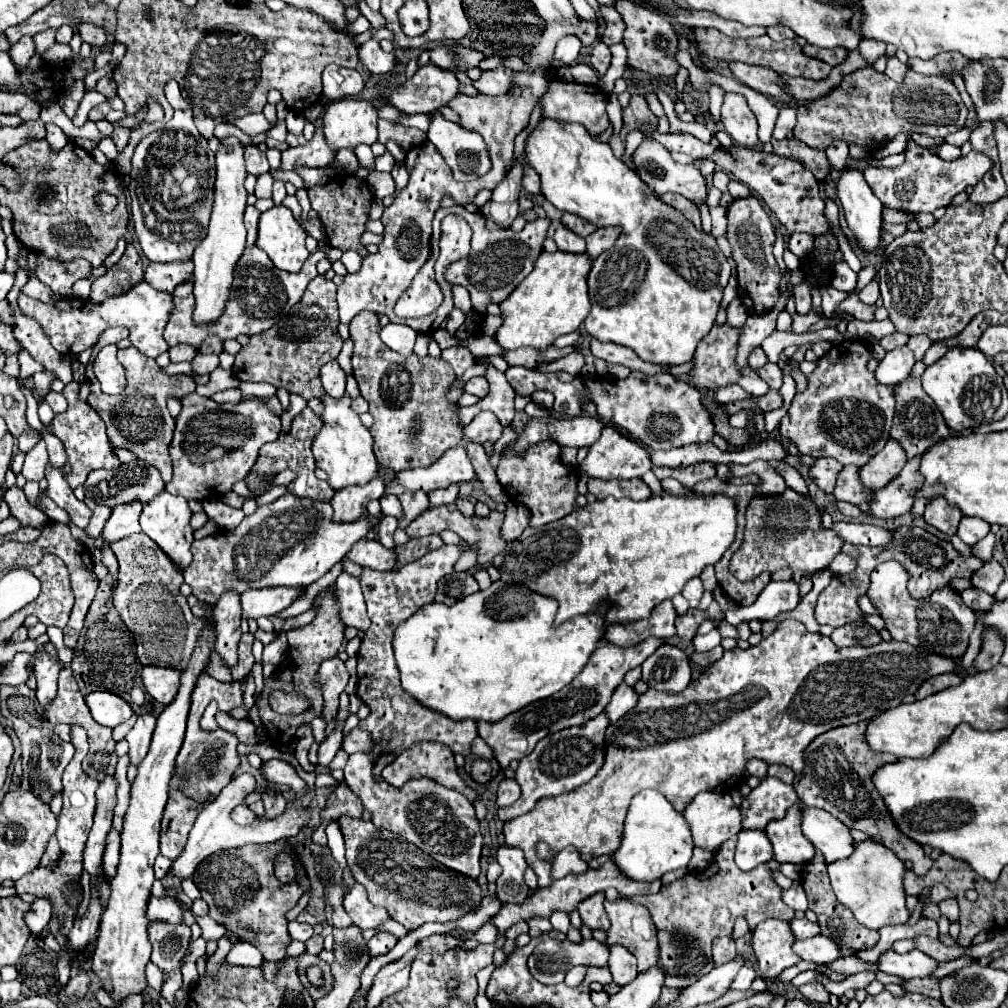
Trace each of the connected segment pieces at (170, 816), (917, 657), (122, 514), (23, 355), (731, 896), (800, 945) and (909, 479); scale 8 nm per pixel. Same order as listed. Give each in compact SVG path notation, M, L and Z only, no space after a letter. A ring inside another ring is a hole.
M169 790L169 800L161 820L161 854L163 856L175 860L181 854L197 814L209 802L213 802L213 798L205 798L201 806L193 806L191 802L187 802L181 790Z
M783 620L777 630L761 640L761 644L757 646L751 646L747 650L741 650L741 648L733 648L733 650L727 650L717 662L713 662L713 666L709 666L695 682L691 682L683 692L679 694L667 694L667 692L657 692L657 690L647 690L645 694L639 696L637 700L637 706L633 710L629 710L629 714L625 714L619 722L611 724L609 730L605 732L605 762L603 762L603 768L595 774L595 778L589 780L589 784L569 792L569 794L563 794L563 796L557 796L557 798L541 798L537 802L537 806L527 812L525 816L517 816L509 822L505 822L505 844L507 846L517 846L525 852L525 860L529 864L529 868L533 868L533 872L538 877L538 887L549 886L553 882L551 878L551 868L553 868L553 858L567 846L573 846L579 856L589 862L593 858L599 858L603 854L613 854L613 850L617 850L619 846L619 836L621 836L621 824L625 820L625 814L629 810L629 804L633 800L633 796L645 788L651 788L651 790L657 790L661 794L665 794L665 798L669 798L669 802L673 804L673 808L677 812L683 812L687 802L699 794L699 792L721 792L723 786L725 786L725 792L727 790L733 790L739 782L739 778L743 780L745 772L747 772L747 762L757 758L757 760L763 760L767 764L785 764L789 766L795 774L799 774L803 770L803 750L805 746L819 734L831 730L831 728L837 728L837 726L845 726L845 724L853 724L853 722L863 722L863 720L869 720L869 718L875 718L877 714L889 710L889 708L895 708L901 704L903 696L907 694L913 694L917 690L917 686L921 682L925 682L927 678L931 676L937 676L937 674L943 674L943 672L951 672L955 668L955 660L949 660L949 658L943 658L943 656L937 656L937 654L931 654L927 650L917 650L915 646L911 644L905 644L905 642L881 642L877 646L853 646L853 648L837 648L829 636L823 636L823 634L811 634L805 630L805 626L797 620ZM539 842L545 842L553 854L553 858L549 858L549 862L541 862L541 858L537 858L537 844Z
M133 502L129 506L115 506L113 512L111 512L111 518L109 522L105 524L103 532L101 532L101 538L103 538L103 546L97 546L93 548L91 556L95 562L101 560L103 552L109 548L109 544L117 542L119 538L125 538L129 534L135 534L135 532L141 532L141 526L139 526L139 514L141 514L141 504L139 502Z
M22 350L18 354L18 361L20 364L20 378L26 379L34 373L34 368L44 368L44 366L30 357L26 350Z
M725 842L717 852L715 862L701 874L685 874L673 884L663 886L657 894L637 896L631 900L647 906L651 912L659 932L659 964L667 968L665 986L679 990L691 986L713 968L711 942L717 936L729 936L733 932L733 922L737 916L745 916L751 930L769 918L789 922L795 916L795 910L785 906L781 894L783 888L773 880L767 862L749 872L743 872L733 862L731 842Z
M817 934L817 938L807 938L807 940L797 940L793 944L793 952L807 962L815 962L815 964L825 964L825 962L833 962L839 958L839 946L829 940L827 936Z
M915 456L913 460L907 460L897 478L871 494L869 514L885 520L907 514L913 504L911 494L921 486L921 482L923 476L919 474L919 456Z

